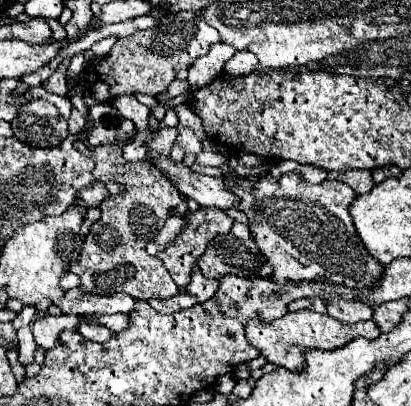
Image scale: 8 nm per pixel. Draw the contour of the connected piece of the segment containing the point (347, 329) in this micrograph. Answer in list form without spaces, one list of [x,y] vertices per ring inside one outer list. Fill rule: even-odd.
[[[298,310],[298,312],[288,312],[286,316],[274,320],[274,322],[264,322],[264,320],[250,320],[246,324],[246,340],[260,350],[260,356],[264,356],[270,364],[274,366],[284,366],[290,370],[300,370],[302,364],[298,364],[298,348],[322,348],[322,350],[334,350],[346,346],[350,340],[364,336],[368,340],[374,340],[380,336],[378,326],[368,320],[368,322],[358,322],[358,324],[344,324],[338,322],[326,314],[316,314],[312,310]]]

